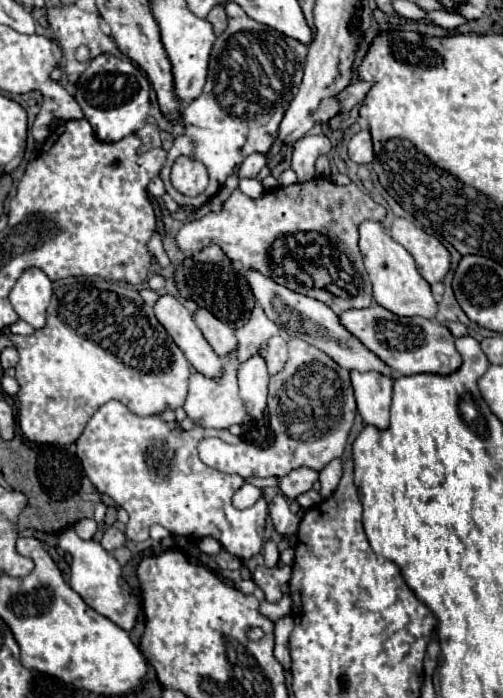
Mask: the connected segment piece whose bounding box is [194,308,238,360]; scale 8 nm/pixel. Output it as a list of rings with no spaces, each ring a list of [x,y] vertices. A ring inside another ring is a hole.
[[[200,308],[194,316],[196,320],[196,326],[202,330],[204,338],[208,340],[208,344],[212,346],[212,350],[222,358],[226,360],[228,354],[232,354],[238,346],[236,342],[236,336],[234,336],[234,330],[230,326],[226,326],[224,322],[220,322],[218,318],[214,318],[210,312],[206,312],[204,308]]]

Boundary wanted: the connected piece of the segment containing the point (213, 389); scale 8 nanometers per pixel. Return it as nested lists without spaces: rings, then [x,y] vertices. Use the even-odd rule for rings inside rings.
[[[226,364],[222,380],[206,380],[206,376],[198,376],[198,372],[194,372],[190,376],[188,398],[182,408],[184,408],[186,416],[200,428],[230,428],[232,424],[244,424],[246,410],[242,408],[242,400],[238,396],[236,366]]]

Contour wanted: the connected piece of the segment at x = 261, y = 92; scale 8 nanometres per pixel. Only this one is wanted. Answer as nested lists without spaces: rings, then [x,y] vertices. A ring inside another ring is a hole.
[[[226,2],[224,8],[228,14],[228,28],[216,38],[212,48],[206,86],[194,104],[182,108],[180,132],[158,174],[166,192],[180,206],[200,208],[200,204],[206,204],[224,186],[224,180],[234,174],[236,166],[242,164],[250,152],[270,150],[282,114],[298,94],[298,84],[302,82],[302,68],[308,52],[304,44],[252,20],[236,2]],[[178,156],[196,158],[208,168],[210,184],[202,194],[190,198],[174,190],[170,184],[170,168]]]

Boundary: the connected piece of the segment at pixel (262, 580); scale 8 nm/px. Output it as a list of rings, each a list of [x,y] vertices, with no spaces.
[[[258,566],[252,574],[252,580],[264,590],[266,600],[268,602],[278,602],[282,598],[282,582],[288,582],[292,574],[290,566],[284,568],[266,568],[266,566]]]

